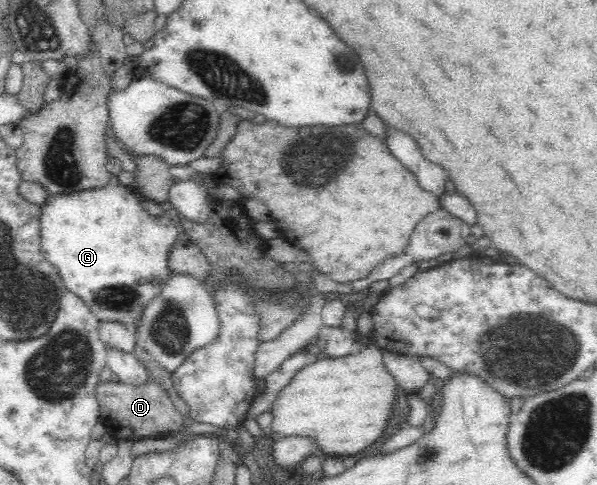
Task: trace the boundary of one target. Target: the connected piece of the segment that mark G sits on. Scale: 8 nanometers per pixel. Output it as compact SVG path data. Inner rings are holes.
M113 177L108 187L49 197L42 204L41 251L60 272L66 290L77 293L101 323L119 323L137 334L144 312L159 298L172 279L173 248L182 235L176 222L163 214L147 212L137 194Z

